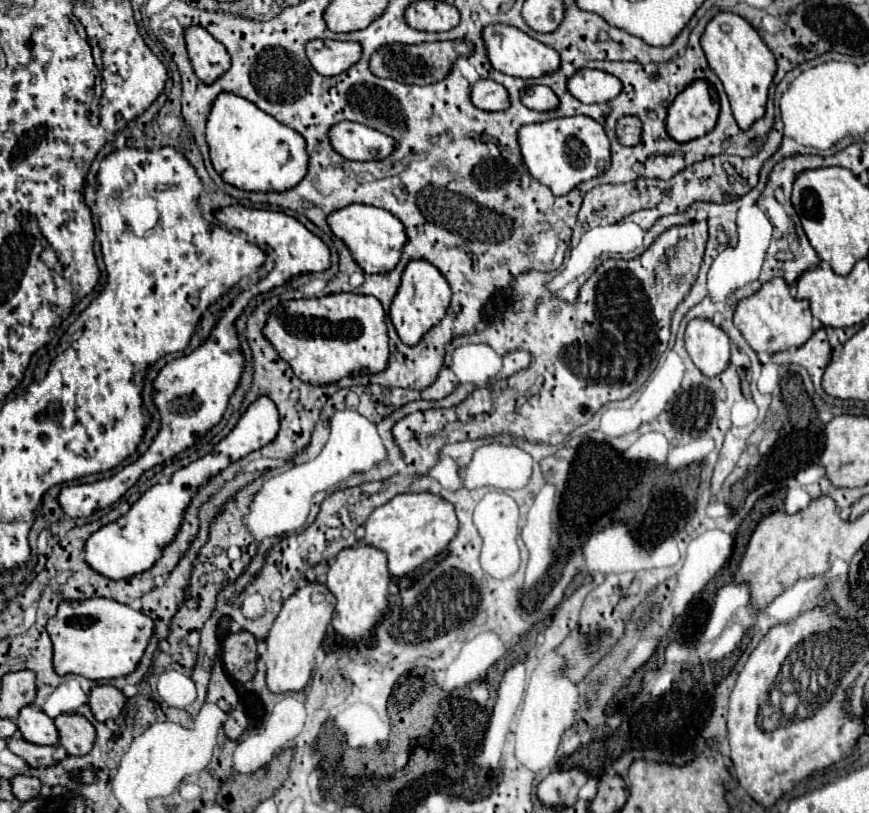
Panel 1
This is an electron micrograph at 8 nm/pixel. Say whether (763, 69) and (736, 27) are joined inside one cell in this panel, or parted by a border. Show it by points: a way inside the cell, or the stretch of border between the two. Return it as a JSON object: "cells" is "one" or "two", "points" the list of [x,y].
{"cells":"one","points":[[754,68]]}

